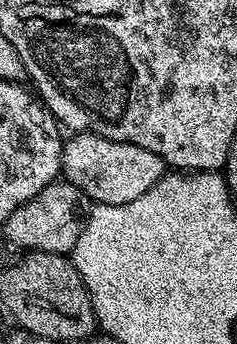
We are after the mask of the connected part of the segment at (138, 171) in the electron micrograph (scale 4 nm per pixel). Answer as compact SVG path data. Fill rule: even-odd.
M77 132L63 142L61 169L63 178L80 188L95 204L128 204L129 201L143 196L165 173L165 163L158 154L138 145L132 145L131 142L116 142L90 132Z

